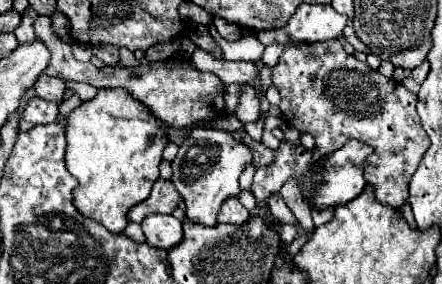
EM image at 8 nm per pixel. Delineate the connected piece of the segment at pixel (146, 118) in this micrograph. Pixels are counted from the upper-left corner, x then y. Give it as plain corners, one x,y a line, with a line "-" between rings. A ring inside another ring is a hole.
103,87
97,91
93,99
81,101
81,105
67,115
65,131
67,131
67,153
65,153
67,169
73,177
79,179
79,187
73,193
75,207
79,209
79,213
83,213
83,217
101,223
111,233
123,233
123,229
127,227
129,207
145,201
151,193
153,183
159,179
161,153
169,143
167,133
159,127
157,119
143,101
135,99
127,89
113,89
113,87

